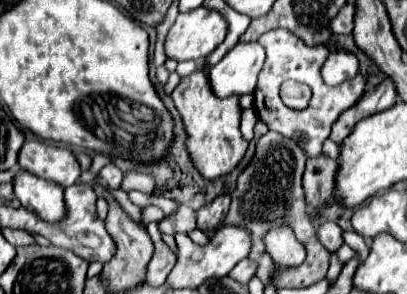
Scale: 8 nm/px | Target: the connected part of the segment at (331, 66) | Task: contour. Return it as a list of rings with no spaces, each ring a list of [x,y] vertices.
[[[333,50],[321,68],[321,76],[327,86],[337,86],[345,80],[351,80],[357,72],[359,72],[359,62],[355,54],[345,50]]]

